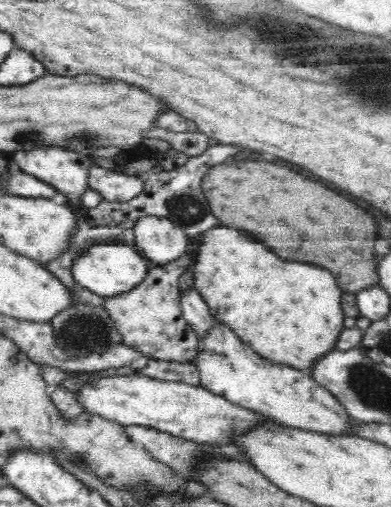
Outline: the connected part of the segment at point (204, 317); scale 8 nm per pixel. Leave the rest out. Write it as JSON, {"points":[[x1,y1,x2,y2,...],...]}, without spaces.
{"points":[[190,287,184,293,180,292,180,305,186,323,189,323,196,332,197,338,202,339,210,331,210,327,214,327,216,321,208,304,204,301,203,295]]}

